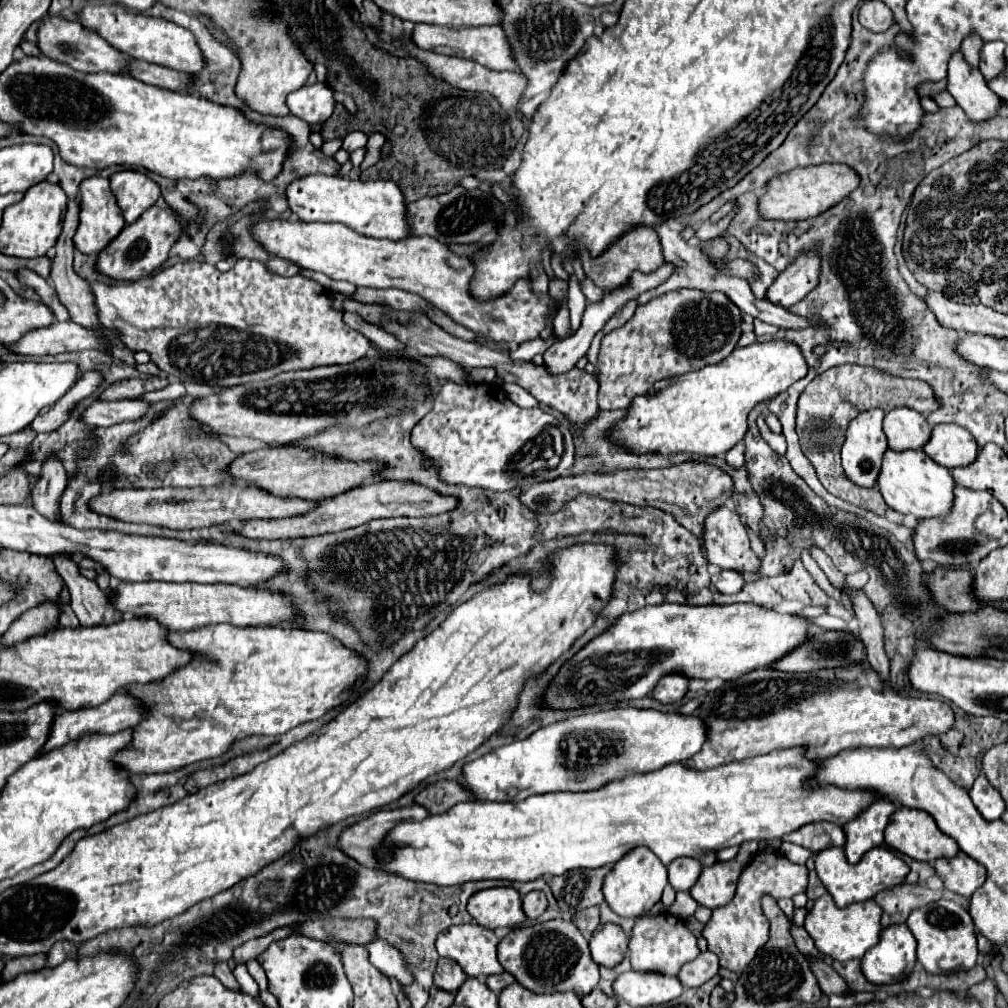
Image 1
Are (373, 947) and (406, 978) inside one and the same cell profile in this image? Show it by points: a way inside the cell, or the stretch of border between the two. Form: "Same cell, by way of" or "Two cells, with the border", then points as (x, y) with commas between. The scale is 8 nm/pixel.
Same cell, by way of (388, 964)

